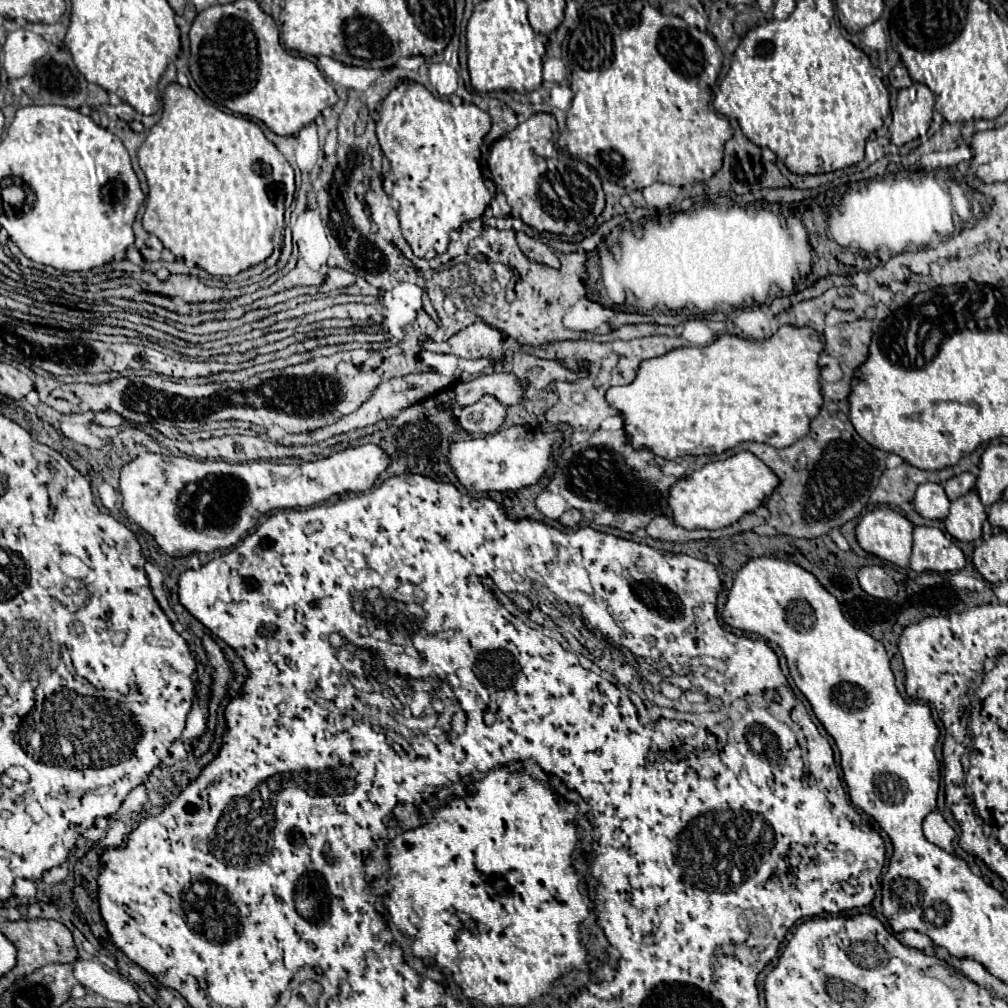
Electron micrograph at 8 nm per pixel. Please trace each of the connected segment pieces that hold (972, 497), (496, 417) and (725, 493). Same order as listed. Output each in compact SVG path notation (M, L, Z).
M972 490L960 500L954 500L950 514L944 520L946 532L956 540L978 540L982 536L982 525L986 520L986 508L982 506L978 494Z
M484 396L458 412L458 424L470 434L494 434L504 422L504 408L494 396Z
M736 454L726 460L710 462L704 468L680 478L670 488L668 506L672 510L672 522L686 530L726 528L744 514L762 506L770 498L776 484L778 478L754 454Z

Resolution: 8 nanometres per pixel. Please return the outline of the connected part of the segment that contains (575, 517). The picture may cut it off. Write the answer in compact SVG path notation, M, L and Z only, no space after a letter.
M566 510L566 512L558 518L558 522L560 522L562 526L566 526L566 528L576 528L576 526L580 524L580 520L582 520L582 516L580 516L578 510Z

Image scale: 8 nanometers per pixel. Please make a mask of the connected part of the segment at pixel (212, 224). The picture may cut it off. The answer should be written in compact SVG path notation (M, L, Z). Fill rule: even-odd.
M170 84L166 88L166 94L163 97L162 118L158 124L154 124L150 128L148 138L144 140L144 144L138 150L138 162L140 168L146 174L148 180L148 204L146 204L146 212L144 212L144 230L158 236L162 240L162 244L176 256L182 258L186 262L194 262L196 266L204 268L206 272L210 272L212 276L230 276L234 278L238 272L248 270L250 266L256 266L260 262L264 262L272 250L274 250L274 240L284 232L284 212L286 202L293 202L295 197L295 174L292 166L288 164L288 160L282 156L282 152L264 136L264 132L260 130L260 126L244 116L232 114L232 112L222 112L210 104L206 104L192 88L182 88L180 84Z

